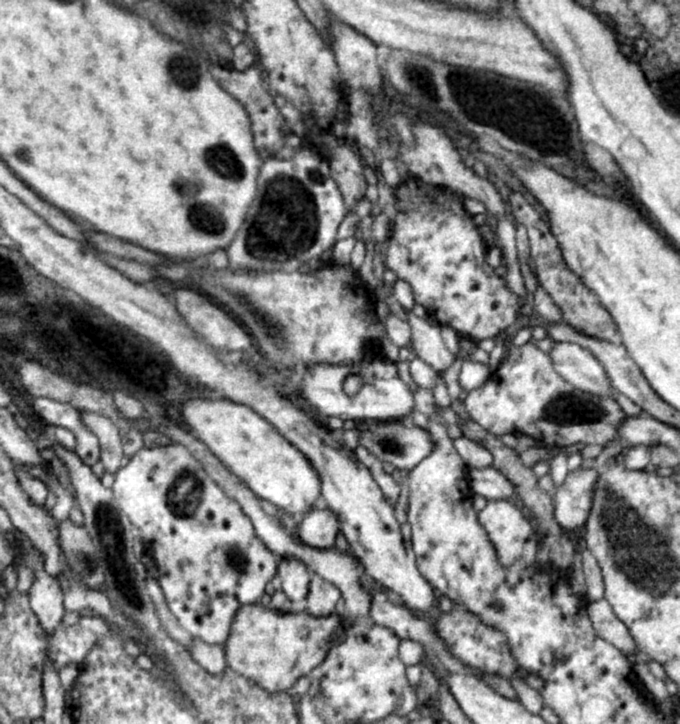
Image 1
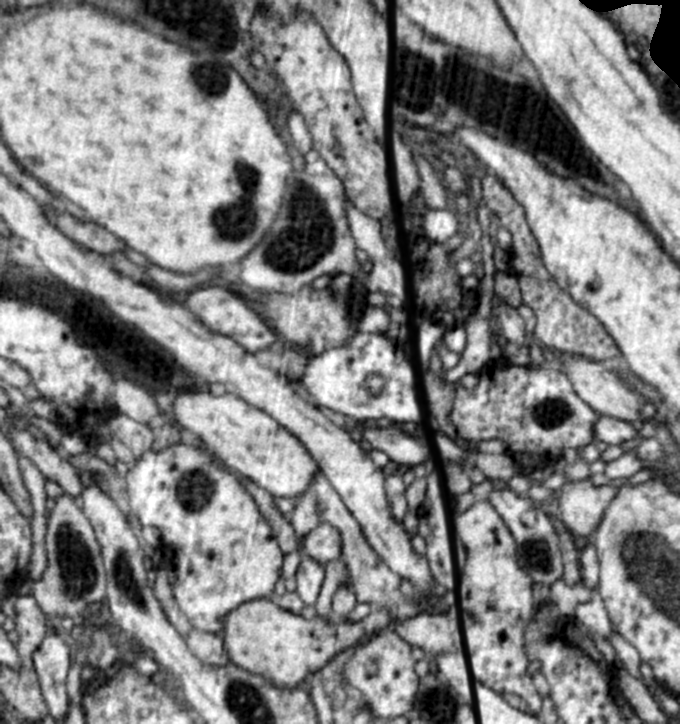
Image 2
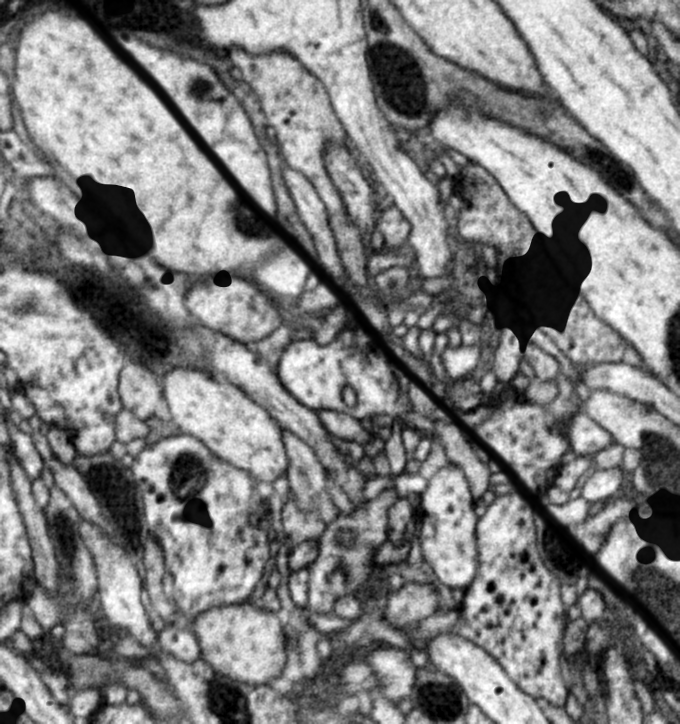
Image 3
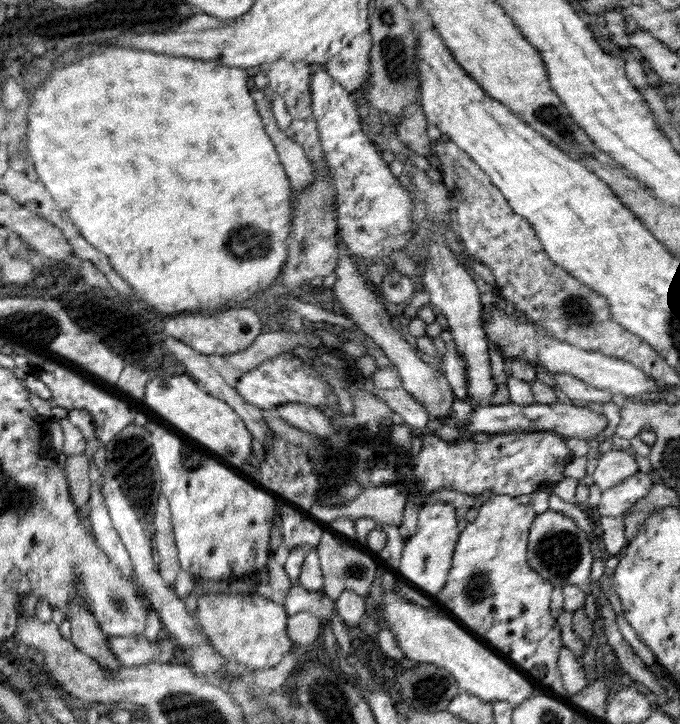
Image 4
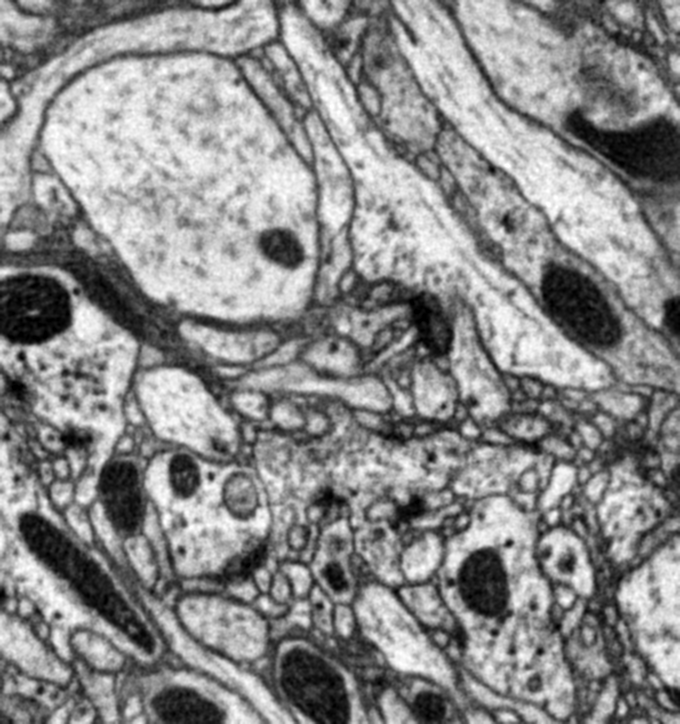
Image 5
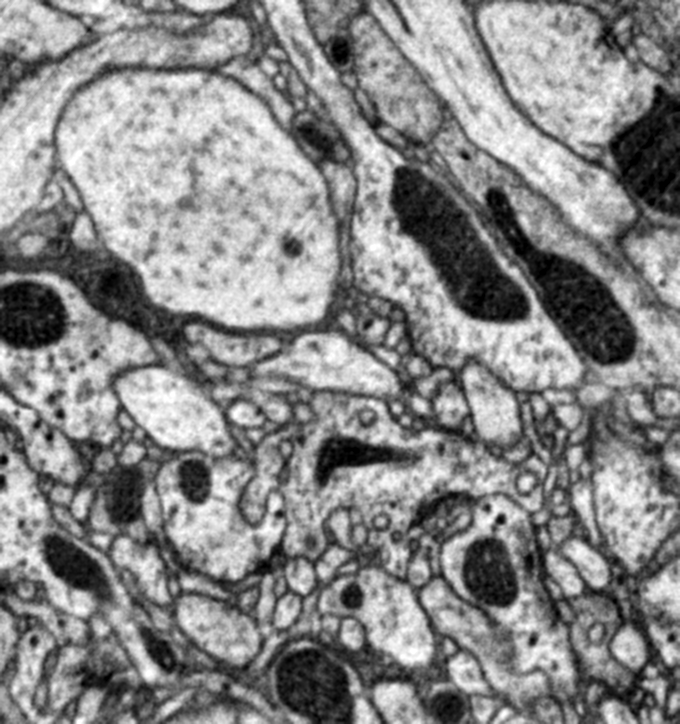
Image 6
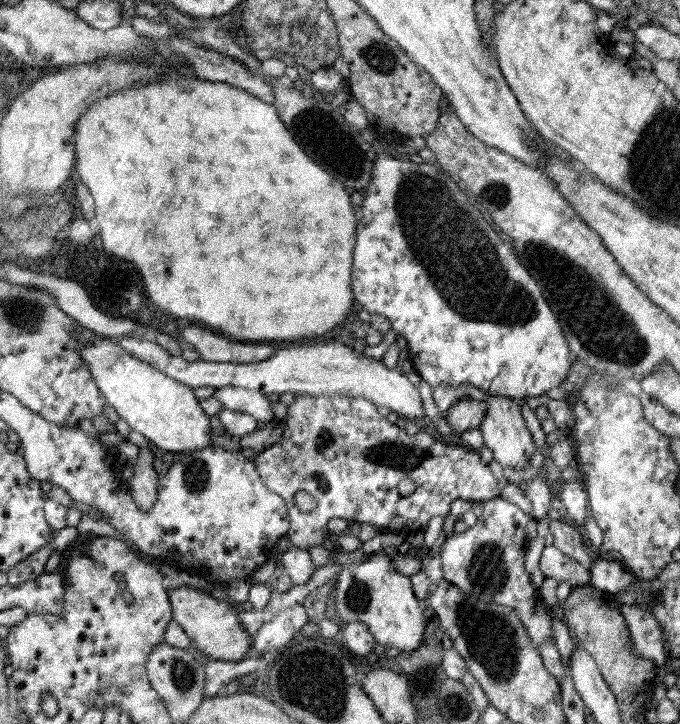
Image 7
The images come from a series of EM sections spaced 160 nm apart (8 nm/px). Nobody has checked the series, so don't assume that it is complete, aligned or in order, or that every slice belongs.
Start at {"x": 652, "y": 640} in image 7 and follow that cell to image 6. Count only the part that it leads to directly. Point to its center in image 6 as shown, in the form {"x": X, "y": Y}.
{"x": 630, "y": 647}

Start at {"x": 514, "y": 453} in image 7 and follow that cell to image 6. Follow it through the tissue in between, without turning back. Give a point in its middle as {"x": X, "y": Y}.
{"x": 496, "y": 413}

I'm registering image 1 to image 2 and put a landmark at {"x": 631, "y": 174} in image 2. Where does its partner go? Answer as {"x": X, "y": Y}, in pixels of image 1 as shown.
{"x": 640, "y": 173}

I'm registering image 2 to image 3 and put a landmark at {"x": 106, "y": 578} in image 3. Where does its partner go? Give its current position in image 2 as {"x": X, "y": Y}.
{"x": 109, "y": 576}

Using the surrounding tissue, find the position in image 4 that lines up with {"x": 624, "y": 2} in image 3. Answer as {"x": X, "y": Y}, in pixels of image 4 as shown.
{"x": 615, "y": 19}

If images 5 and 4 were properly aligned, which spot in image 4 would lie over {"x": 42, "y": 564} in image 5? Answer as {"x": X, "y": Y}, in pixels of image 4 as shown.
{"x": 58, "y": 549}

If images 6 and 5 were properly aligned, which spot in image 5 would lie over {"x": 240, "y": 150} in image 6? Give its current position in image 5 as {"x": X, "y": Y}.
{"x": 241, "y": 149}

